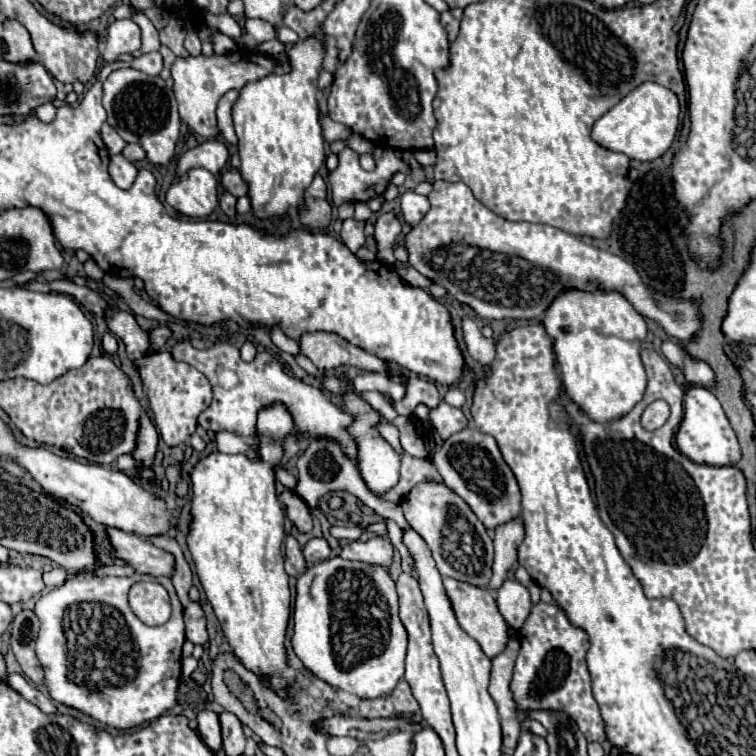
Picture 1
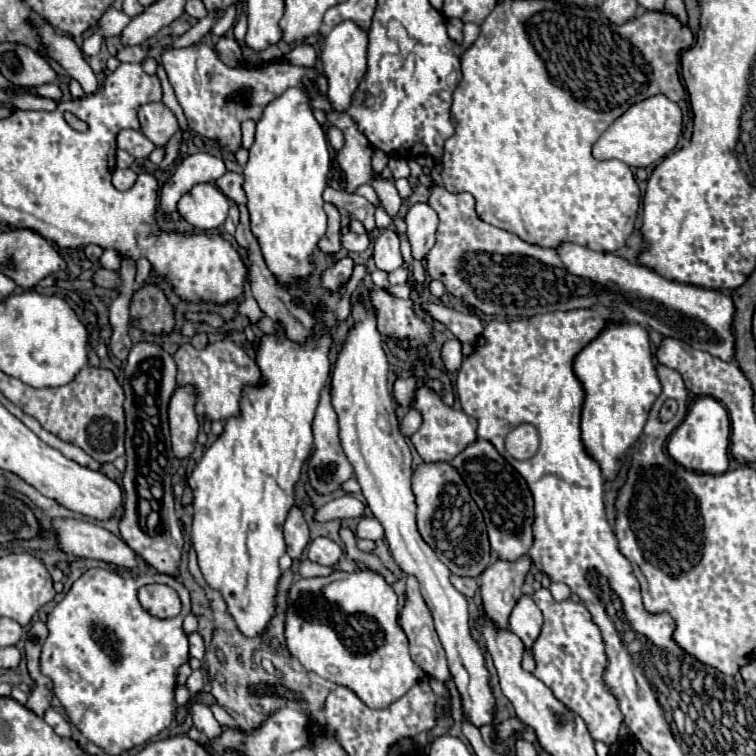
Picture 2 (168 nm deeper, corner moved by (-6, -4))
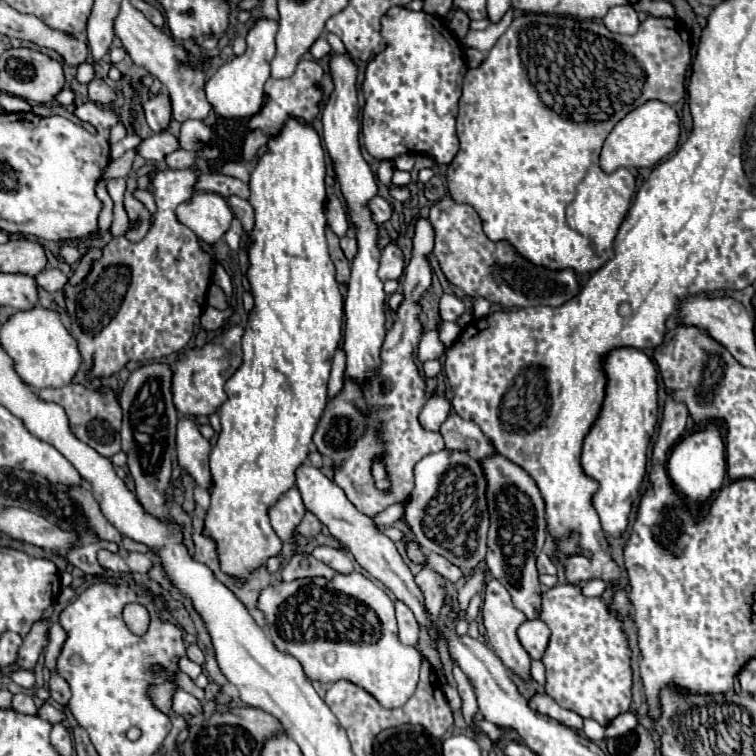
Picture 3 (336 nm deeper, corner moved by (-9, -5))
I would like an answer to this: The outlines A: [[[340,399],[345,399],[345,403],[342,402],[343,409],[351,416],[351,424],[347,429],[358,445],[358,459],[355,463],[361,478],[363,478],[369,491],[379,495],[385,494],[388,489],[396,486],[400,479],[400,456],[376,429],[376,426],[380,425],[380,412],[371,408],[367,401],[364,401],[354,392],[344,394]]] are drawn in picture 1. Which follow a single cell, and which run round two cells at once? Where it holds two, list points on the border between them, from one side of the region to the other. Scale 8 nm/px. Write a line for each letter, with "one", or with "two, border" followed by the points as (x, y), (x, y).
A: one

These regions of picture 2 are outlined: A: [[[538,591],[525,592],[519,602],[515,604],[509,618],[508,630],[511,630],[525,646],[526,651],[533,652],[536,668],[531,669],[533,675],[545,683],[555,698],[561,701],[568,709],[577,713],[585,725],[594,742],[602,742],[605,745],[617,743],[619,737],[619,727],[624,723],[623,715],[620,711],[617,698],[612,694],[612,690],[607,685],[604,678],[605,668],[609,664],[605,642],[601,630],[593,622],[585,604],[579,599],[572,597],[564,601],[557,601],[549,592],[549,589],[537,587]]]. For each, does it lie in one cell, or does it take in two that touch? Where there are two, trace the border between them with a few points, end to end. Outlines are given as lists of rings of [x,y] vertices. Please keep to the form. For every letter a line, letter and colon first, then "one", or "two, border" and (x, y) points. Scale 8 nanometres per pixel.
A: two, border (531, 592), (532, 600), (540, 610), (543, 618), (541, 630), (531, 650)

